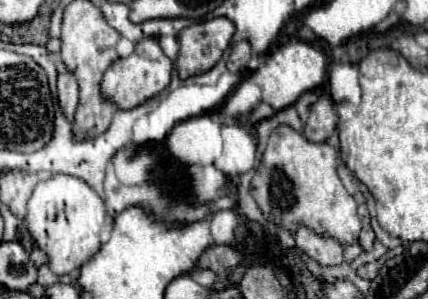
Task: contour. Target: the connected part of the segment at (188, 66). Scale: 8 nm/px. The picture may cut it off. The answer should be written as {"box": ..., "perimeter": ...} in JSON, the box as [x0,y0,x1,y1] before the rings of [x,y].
{"box":[177,16,235,80],"perimeter":[[[225,16],[183,28],[179,34],[181,50],[177,58],[179,78],[185,80],[213,68],[223,50],[229,46],[233,34],[235,26]]]}

